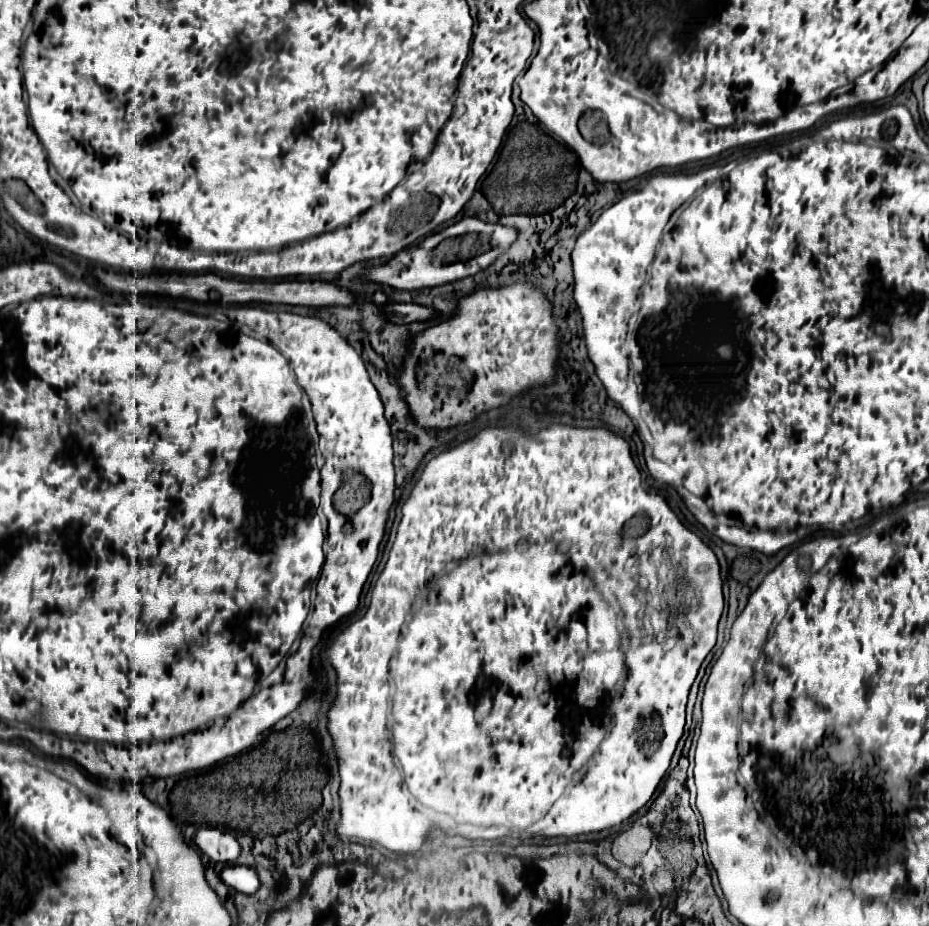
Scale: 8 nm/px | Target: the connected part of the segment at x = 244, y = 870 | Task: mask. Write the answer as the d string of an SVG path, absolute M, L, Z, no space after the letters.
M229 865L223 869L221 879L225 881L225 885L233 887L235 891L241 891L245 895L253 895L259 887L259 875L253 867L245 867L245 865Z

